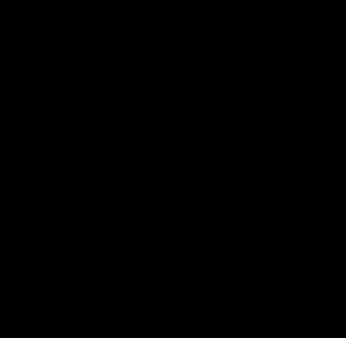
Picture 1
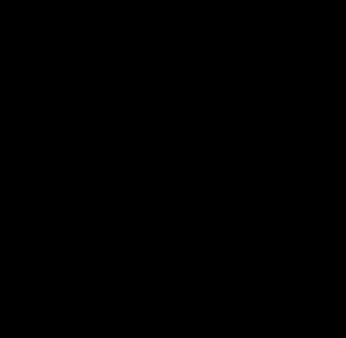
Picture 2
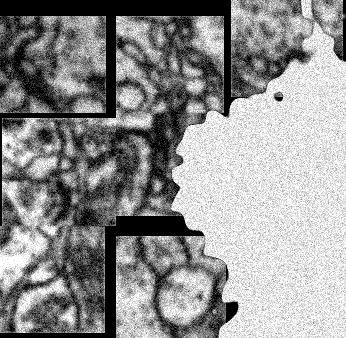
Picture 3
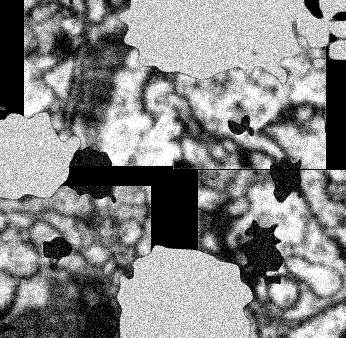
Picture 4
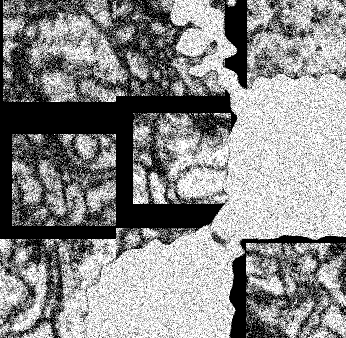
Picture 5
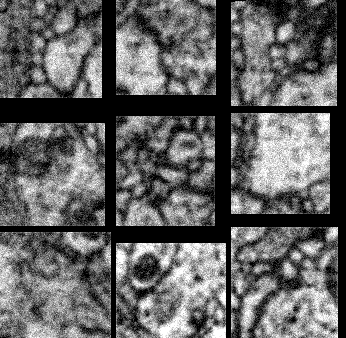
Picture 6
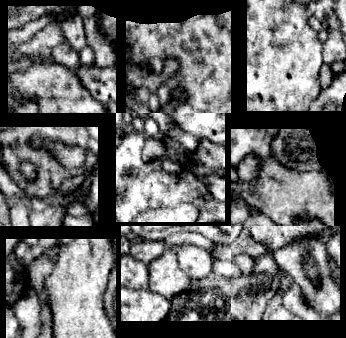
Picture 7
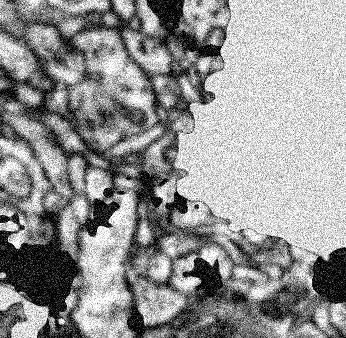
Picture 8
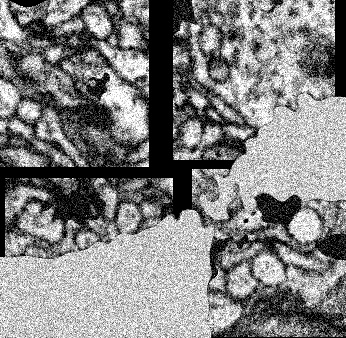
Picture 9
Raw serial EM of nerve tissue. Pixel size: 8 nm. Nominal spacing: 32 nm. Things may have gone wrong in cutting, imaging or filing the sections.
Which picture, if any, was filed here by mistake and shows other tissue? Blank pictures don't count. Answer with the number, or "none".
6

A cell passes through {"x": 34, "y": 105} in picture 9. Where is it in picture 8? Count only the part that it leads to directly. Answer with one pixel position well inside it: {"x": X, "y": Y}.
{"x": 40, "y": 80}

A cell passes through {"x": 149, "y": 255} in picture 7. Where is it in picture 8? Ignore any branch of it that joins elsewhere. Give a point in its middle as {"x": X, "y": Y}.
{"x": 174, "y": 246}

